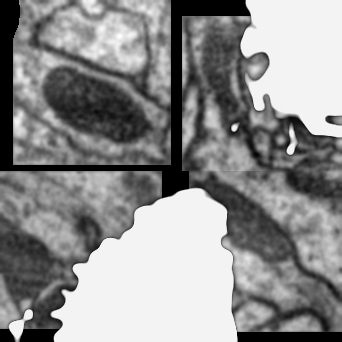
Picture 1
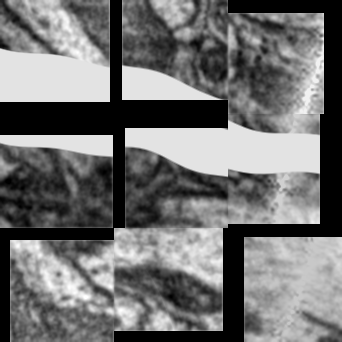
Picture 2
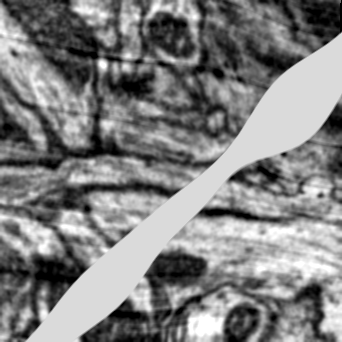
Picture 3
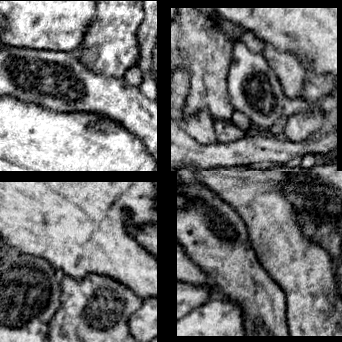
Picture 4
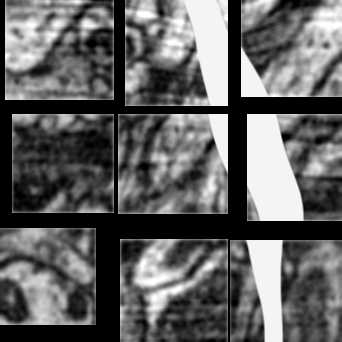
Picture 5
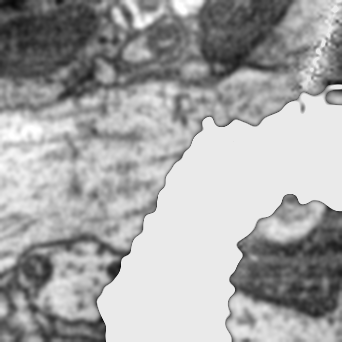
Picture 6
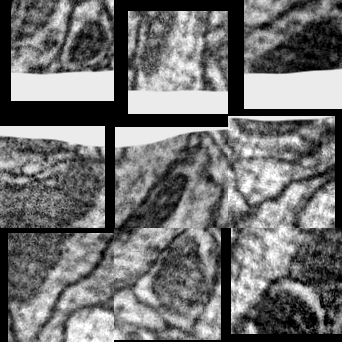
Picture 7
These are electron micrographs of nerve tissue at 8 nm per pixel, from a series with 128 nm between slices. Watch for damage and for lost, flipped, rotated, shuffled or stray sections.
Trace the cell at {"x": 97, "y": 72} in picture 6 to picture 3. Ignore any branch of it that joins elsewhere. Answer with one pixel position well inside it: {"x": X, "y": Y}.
{"x": 217, "y": 121}

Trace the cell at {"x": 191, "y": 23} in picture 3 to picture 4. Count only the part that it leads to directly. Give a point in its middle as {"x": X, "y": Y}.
{"x": 252, "y": 86}

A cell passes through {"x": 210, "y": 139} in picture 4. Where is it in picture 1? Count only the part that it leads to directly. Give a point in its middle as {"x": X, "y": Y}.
{"x": 261, "y": 141}

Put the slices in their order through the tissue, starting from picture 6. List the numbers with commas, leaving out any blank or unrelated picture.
6, 2, 3, 5, 7, 1, 4

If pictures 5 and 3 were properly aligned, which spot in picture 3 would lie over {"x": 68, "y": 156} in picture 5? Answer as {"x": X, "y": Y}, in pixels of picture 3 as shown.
{"x": 258, "y": 214}

